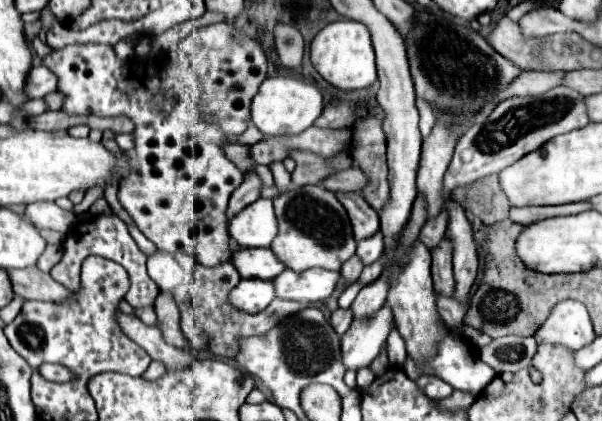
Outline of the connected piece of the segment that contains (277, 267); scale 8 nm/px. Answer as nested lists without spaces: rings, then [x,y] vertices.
[[[242,247],[232,253],[232,265],[242,279],[266,279],[272,281],[284,271],[284,265],[270,249]]]

